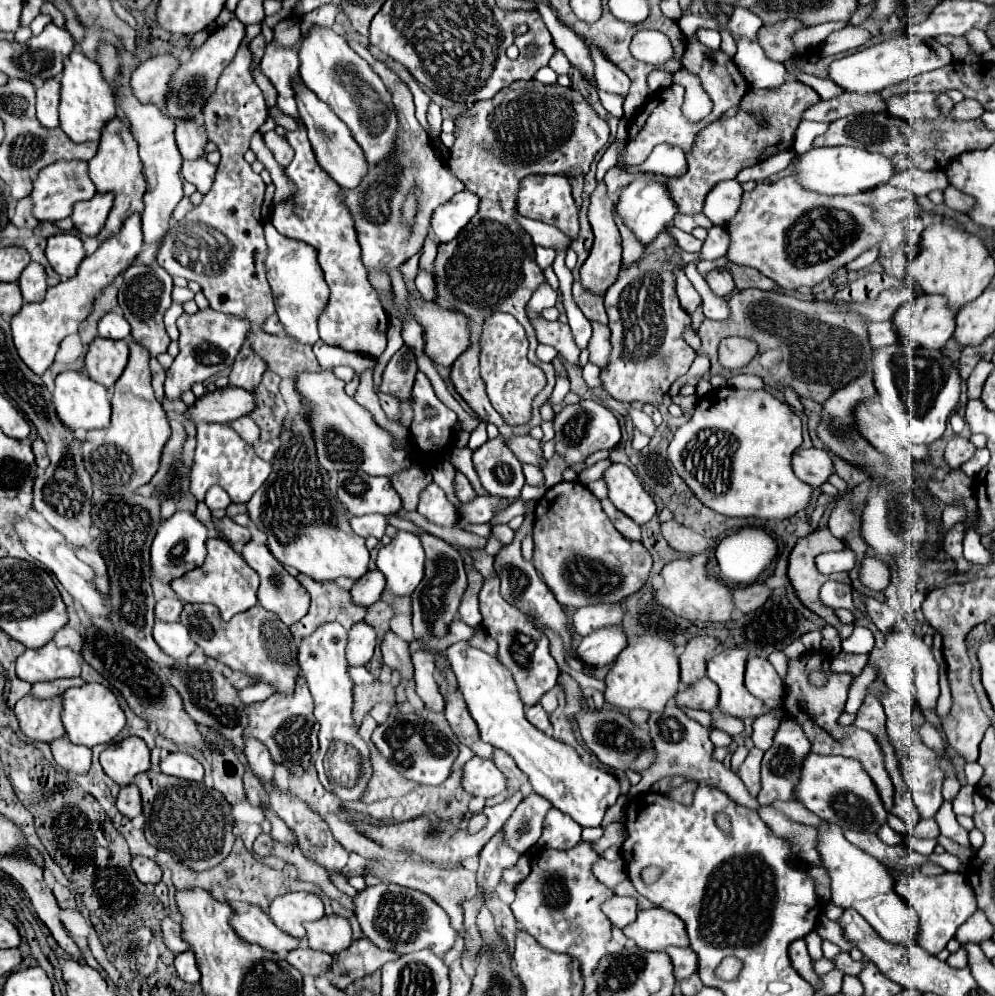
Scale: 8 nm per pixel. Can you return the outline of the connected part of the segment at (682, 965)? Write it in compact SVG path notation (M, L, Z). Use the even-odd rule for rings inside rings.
M667 948L665 950L673 962L673 970L679 976L679 980L689 978L697 970L697 954L691 948Z

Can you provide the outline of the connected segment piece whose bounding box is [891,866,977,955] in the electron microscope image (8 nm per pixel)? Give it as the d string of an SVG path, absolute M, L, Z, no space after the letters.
M909 868L905 872L891 872L893 876L899 876L895 882L895 892L917 912L919 916L919 944L932 955L937 955L946 948L947 942L955 936L957 928L973 916L975 908L975 896L973 890L967 884L967 878L957 872L943 872L943 876L925 876L919 872L919 868Z

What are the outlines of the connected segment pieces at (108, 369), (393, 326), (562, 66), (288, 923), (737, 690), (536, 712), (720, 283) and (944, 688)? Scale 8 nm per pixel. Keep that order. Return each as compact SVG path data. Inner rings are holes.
M95 338L85 356L85 368L95 382L103 384L105 388L111 388L123 374L127 360L129 348L125 340Z
M390 318L389 328L387 331L387 347L383 352L383 356L377 358L377 370L373 372L373 380L375 384L381 382L381 372L385 368L385 364L389 362L391 356L404 345L401 337L402 322L398 318Z
M555 50L549 66L551 66L557 74L569 74L569 70L571 70L571 64L569 64L569 60L565 58L565 54L563 54L561 50Z
M287 892L277 896L269 906L273 924L297 938L305 938L305 922L319 920L323 914L321 898L311 892Z
M741 648L723 650L707 664L707 676L719 686L719 710L733 718L757 718L765 714L759 698L745 688L745 662L747 652Z
M535 704L535 706L525 708L525 716L527 716L527 720L529 720L537 730L541 730L541 732L545 732L545 730L549 728L549 716L547 716L547 712L543 710L541 704Z
M723 268L711 270L705 280L709 282L709 288L711 288L711 292L715 296L727 296L727 294L731 294L735 290L735 282L733 282L731 272L727 272Z
M945 668L939 671L940 696L937 700L937 714L945 716L947 710L951 708L951 692L949 692L949 684L947 684L947 672Z

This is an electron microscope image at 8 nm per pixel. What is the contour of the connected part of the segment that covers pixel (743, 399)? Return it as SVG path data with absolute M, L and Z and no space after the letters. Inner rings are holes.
M721 388L705 394L693 412L693 418L675 432L669 444L669 460L697 500L713 512L731 518L785 520L805 510L813 494L813 488L797 480L791 470L791 454L803 444L801 434L801 418L795 416L789 404L777 400L767 390Z

